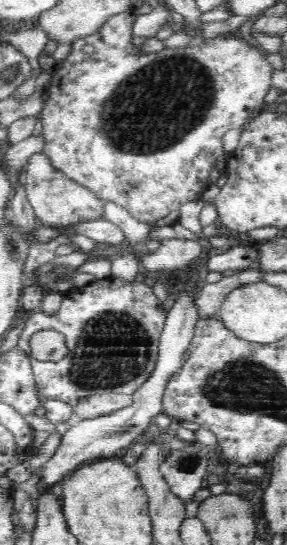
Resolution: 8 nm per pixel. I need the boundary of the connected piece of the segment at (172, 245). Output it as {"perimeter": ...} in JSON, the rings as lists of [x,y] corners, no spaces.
{"perimeter":[[[180,238],[165,239],[156,251],[139,256],[141,270],[135,275],[135,281],[145,280],[144,271],[164,272],[172,276],[176,270],[185,268],[190,260],[202,255],[204,247],[198,241]]]}

